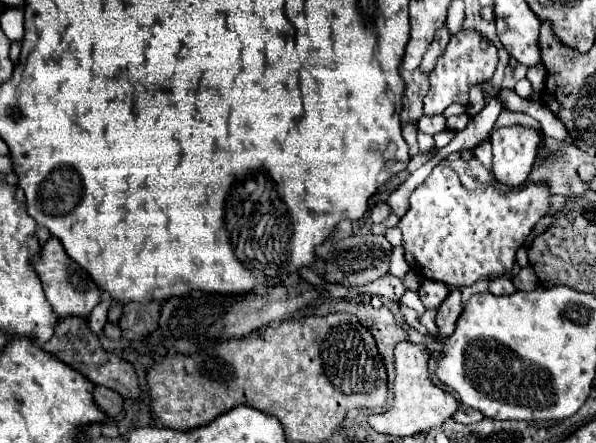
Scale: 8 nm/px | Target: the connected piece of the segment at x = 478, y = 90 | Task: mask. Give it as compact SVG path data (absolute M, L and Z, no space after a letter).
M481 84L471 86L471 90L469 90L467 112L469 112L471 116L475 116L475 114L479 114L479 112L483 110L483 106L485 106L485 102L483 102L483 88L481 88Z

